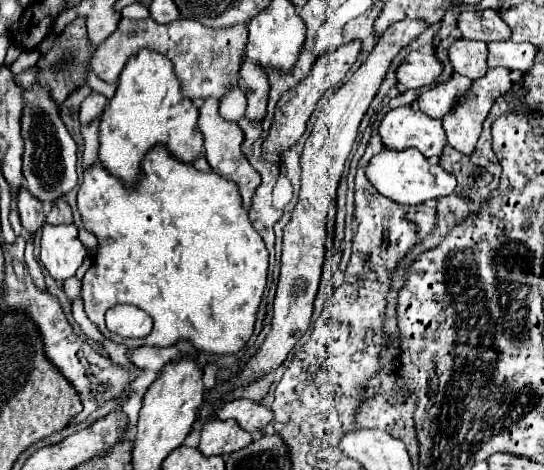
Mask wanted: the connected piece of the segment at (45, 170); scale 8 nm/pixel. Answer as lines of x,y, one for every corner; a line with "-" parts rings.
38,85
32,95
24,95
22,115
22,139
24,139
24,179
28,191
50,205
76,185
76,143
60,121
58,107
44,95
44,87

